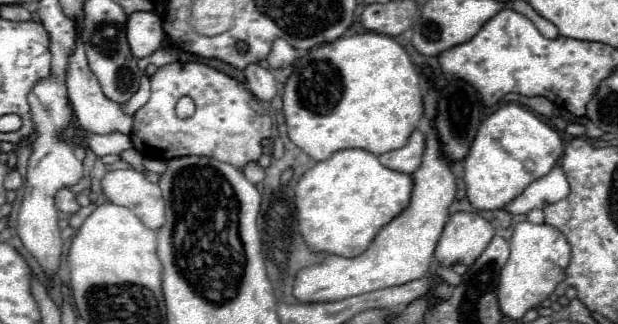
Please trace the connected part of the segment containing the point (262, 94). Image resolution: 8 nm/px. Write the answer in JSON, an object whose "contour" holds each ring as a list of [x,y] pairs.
{"contour":[[[251,63],[245,67],[245,79],[247,79],[247,89],[261,101],[271,101],[277,93],[275,87],[275,77],[271,69],[267,69],[261,63]]]}

